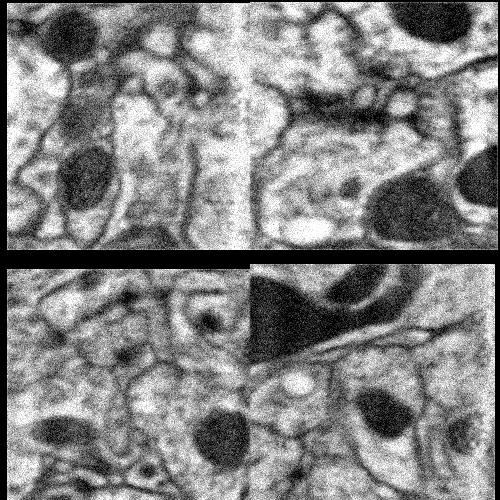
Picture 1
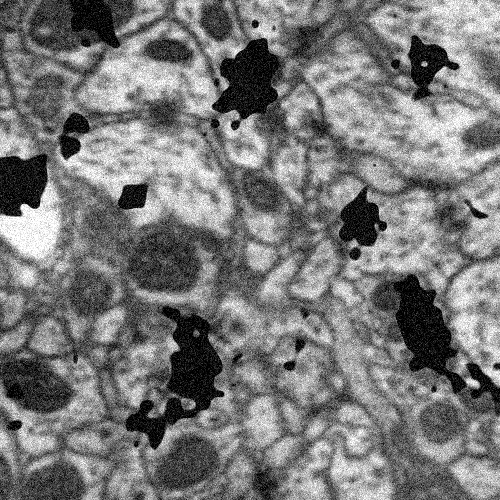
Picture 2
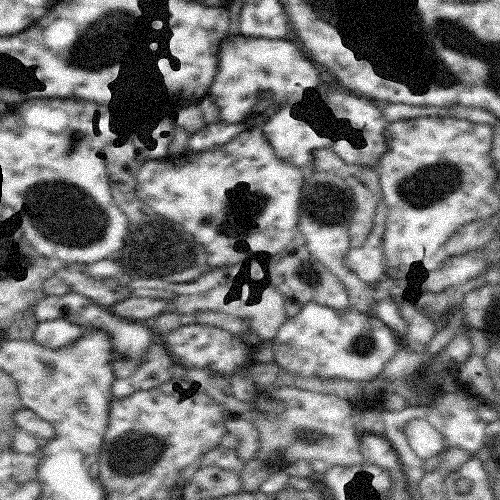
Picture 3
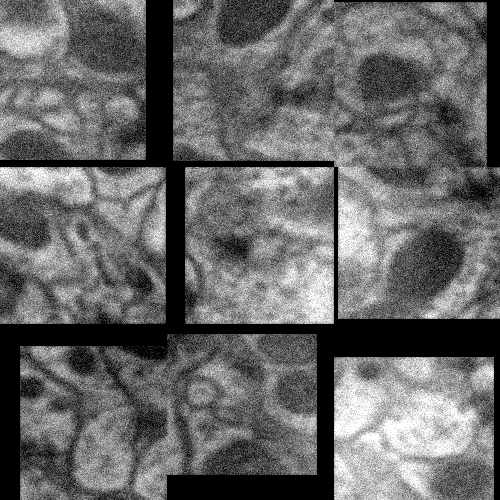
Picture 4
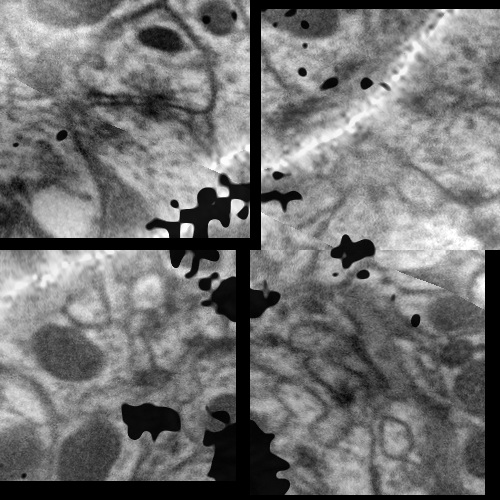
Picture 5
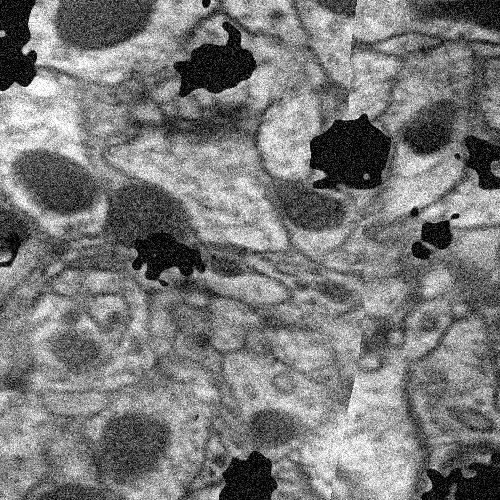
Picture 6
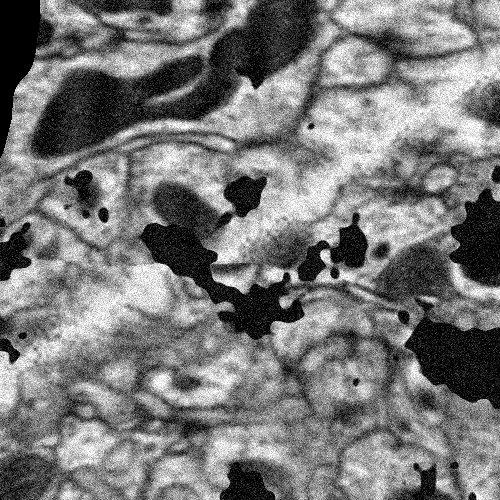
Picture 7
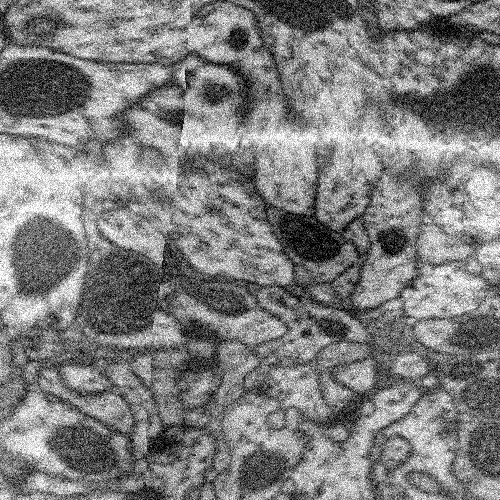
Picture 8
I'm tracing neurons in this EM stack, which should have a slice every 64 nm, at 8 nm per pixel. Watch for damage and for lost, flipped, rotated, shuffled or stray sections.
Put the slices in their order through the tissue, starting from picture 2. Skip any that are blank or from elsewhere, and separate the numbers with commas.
2, 5, 4, 8, 6, 1, 7, 3

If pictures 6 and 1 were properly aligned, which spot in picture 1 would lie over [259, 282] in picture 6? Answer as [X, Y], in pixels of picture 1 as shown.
[61, 299]

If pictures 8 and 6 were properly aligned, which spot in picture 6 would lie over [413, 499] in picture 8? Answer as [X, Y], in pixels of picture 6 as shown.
[458, 433]

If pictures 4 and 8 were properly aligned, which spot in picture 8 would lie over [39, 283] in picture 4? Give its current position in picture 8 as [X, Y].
[239, 341]

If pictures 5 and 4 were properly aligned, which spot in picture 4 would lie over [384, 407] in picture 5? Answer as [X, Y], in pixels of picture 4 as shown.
[189, 369]

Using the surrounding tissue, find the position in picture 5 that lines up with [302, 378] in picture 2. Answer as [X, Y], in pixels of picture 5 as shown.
[330, 365]

